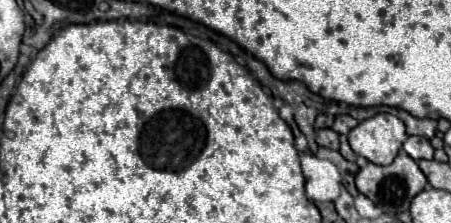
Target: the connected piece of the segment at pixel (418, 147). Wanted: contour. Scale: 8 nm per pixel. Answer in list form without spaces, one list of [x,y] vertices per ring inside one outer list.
[[[408,136],[408,140],[404,142],[402,148],[404,148],[414,160],[422,160],[422,158],[430,160],[432,154],[434,154],[434,148],[430,146],[428,138],[424,138],[424,136]]]

